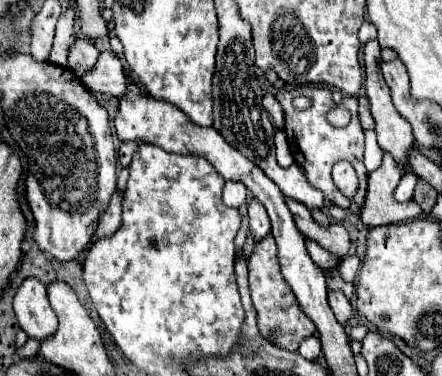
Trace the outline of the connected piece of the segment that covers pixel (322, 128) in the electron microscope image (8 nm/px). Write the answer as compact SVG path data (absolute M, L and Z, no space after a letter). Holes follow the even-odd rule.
M303 86L303 88L299 88L299 92L295 92L295 90L279 90L277 92L277 100L279 100L279 104L285 110L285 134L287 134L287 140L289 140L291 154L293 154L295 162L303 168L307 182L313 188L321 190L323 196L331 204L337 204L341 208L349 208L351 202L355 202L355 204L363 206L367 191L368 171L363 166L363 128L361 128L359 114L357 114L357 98L355 96L345 96L345 100L339 104L339 106L345 106L351 112L351 122L345 128L337 128L337 126L329 124L329 120L327 120L327 112L337 106L333 102L333 98L331 98L331 90L329 88L309 88L309 86ZM301 94L311 98L311 106L305 108L305 110L295 110L291 106L291 100L295 96L301 96ZM339 160L349 160L353 164L353 168L357 170L359 188L357 188L353 198L347 198L333 182L331 170L333 170L333 166Z

